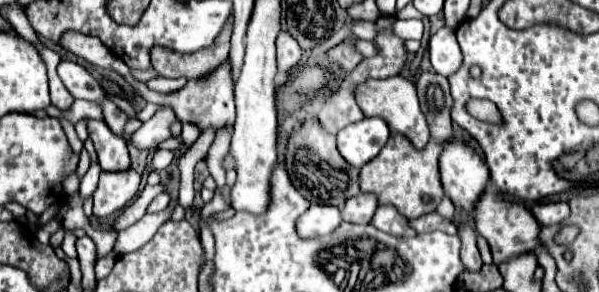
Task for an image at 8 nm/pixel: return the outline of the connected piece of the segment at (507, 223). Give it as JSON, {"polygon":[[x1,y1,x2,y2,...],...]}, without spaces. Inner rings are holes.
{"polygon":[[483,191,479,201,475,203,475,229,481,237,487,239,491,253,493,253,493,261,501,263,507,261,515,255,533,251,537,247,537,235,539,235,539,223,533,217,531,211,527,211,527,207,523,203,515,203,515,201,507,201,501,195,497,195,495,191]]}

